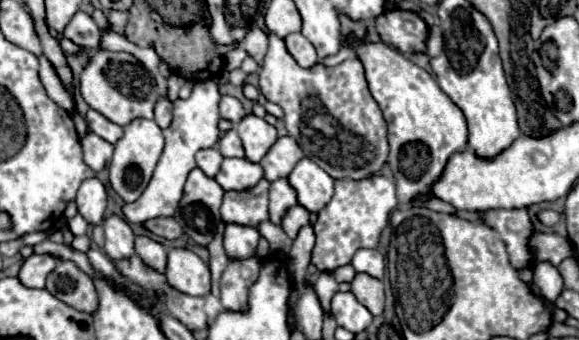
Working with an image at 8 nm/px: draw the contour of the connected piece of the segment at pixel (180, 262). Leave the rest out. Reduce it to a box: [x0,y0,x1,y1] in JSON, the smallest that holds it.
[167,249,211,295]

